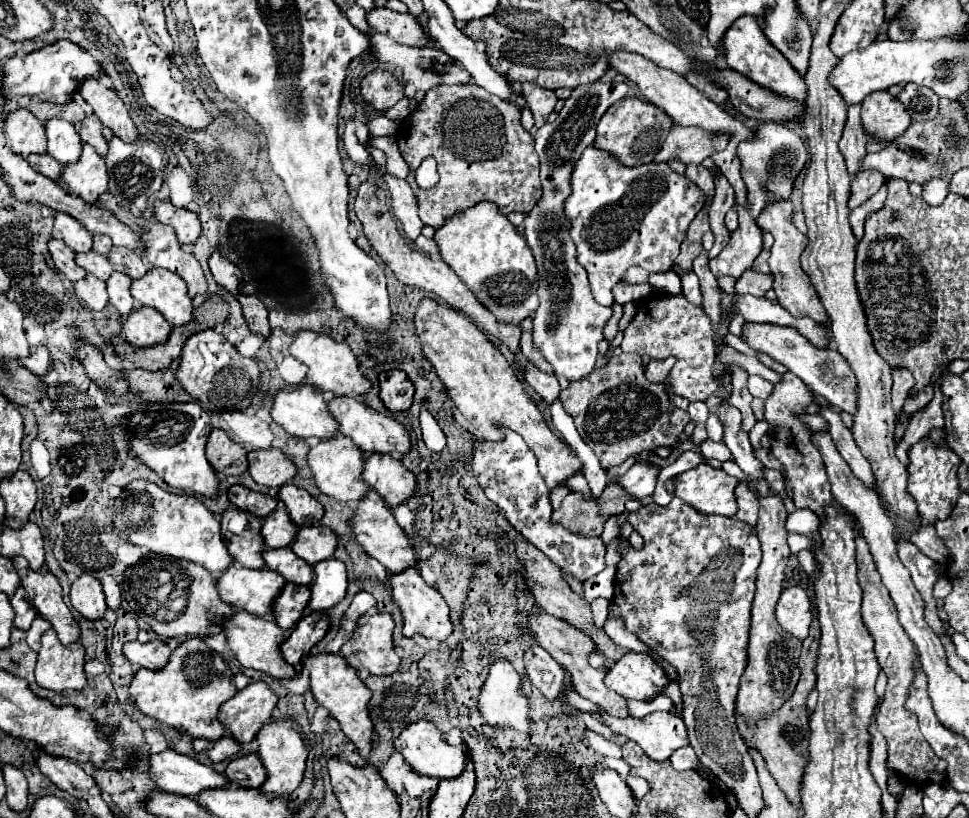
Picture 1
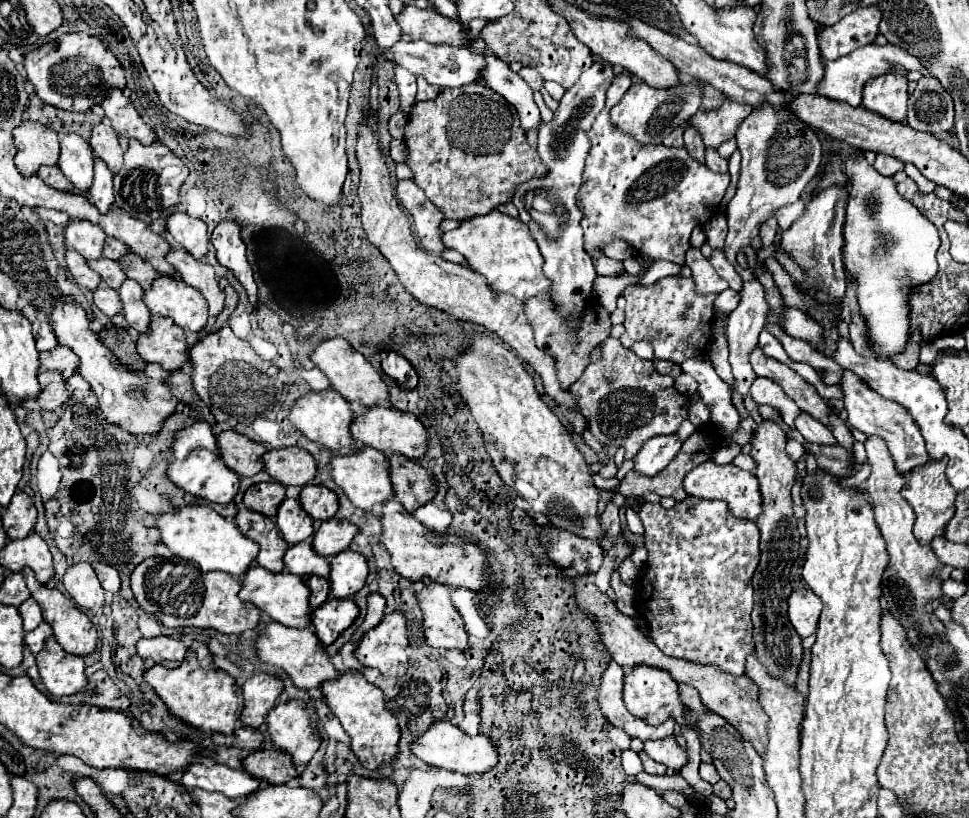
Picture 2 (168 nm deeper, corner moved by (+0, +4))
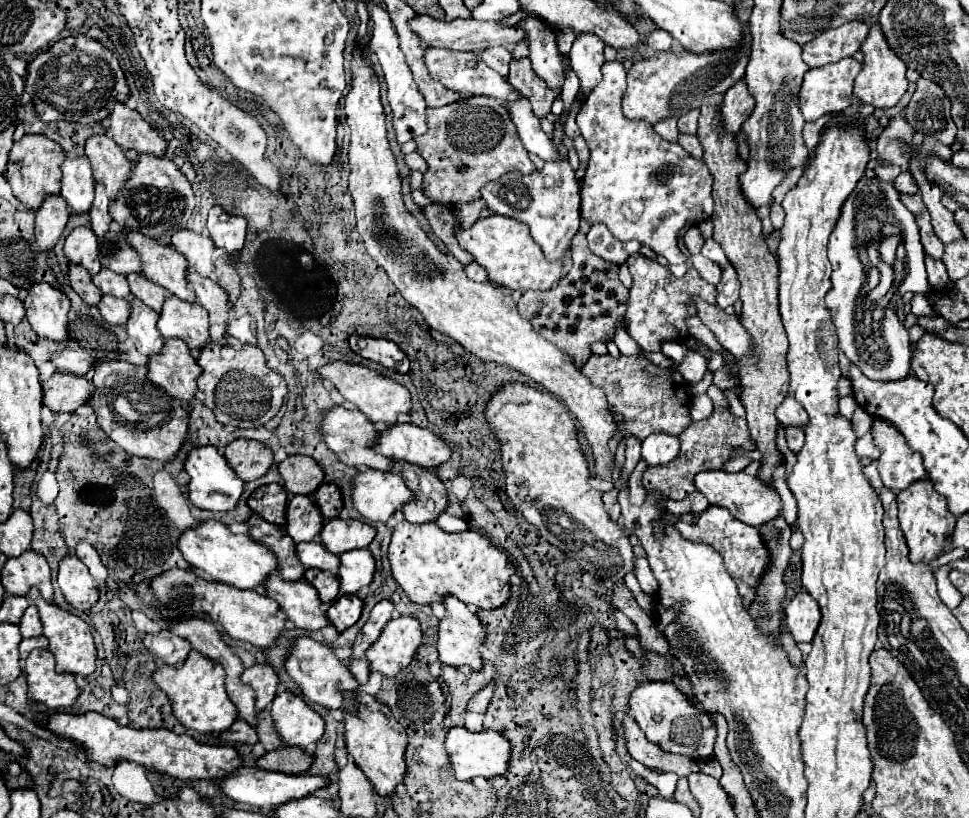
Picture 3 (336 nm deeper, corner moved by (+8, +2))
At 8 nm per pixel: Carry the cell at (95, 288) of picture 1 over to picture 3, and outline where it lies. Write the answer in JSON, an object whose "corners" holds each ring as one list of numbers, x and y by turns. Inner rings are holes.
{"corners":[[104,295,102,301,98,303,100,315,110,323,110,325,126,325,128,323,128,315,130,315,130,307,126,299,116,299,116,297,108,297]]}

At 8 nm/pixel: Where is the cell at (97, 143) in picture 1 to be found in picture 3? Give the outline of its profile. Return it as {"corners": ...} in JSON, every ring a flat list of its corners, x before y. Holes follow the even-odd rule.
{"corners":[[92,135,86,141,86,157,92,165,96,183,102,183,106,187,110,201,116,201,120,187,124,187,128,181,132,161,128,161,122,147,118,147,114,139,106,135]]}

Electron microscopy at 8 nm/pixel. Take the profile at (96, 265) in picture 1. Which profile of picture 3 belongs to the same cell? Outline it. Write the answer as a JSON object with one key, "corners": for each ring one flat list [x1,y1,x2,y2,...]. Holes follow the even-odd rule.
{"corners":[[102,269,98,275,92,277,92,281,106,295,114,295,114,297,120,297,120,299,128,299,132,295,126,277,118,275,118,273,112,273,108,269]]}

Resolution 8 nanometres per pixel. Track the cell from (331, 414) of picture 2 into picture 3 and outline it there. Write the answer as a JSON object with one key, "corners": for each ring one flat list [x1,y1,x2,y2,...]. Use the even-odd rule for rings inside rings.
{"corners":[[334,407,324,415,322,423,322,437,324,443,340,457,342,463,356,467,356,469,378,469,378,471,392,471,394,463,378,453,374,453,374,443,378,439,376,425,364,417,360,411,350,411,346,407]]}

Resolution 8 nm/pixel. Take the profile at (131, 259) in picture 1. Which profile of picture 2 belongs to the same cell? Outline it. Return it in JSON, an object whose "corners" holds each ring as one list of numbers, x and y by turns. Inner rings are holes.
{"corners":[[128,253,128,257,120,257,120,267,124,269,126,277,138,281,142,285,142,289,148,289,152,285,152,281,158,277,158,271,144,259,140,259,140,255,136,253]]}

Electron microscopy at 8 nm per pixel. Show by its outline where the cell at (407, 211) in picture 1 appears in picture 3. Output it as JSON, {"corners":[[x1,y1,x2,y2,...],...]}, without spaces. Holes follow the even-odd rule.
{"corners":[[430,205,430,207,424,207,424,215,428,217,430,227,436,233,436,237,440,237,442,243,446,245,448,253,452,253,464,265,474,261,472,255,468,255,468,251,460,249,458,243,456,243,456,219,454,219,454,213,448,207]]}

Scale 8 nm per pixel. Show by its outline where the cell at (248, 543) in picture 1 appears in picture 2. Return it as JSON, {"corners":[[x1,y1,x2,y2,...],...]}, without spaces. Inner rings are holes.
{"corners":[[262,517,262,531,260,527,254,527,250,529,246,535,256,541,260,545,260,551,258,551,258,557,256,557,256,563,268,571,282,571,284,569,284,563,282,563,282,557,284,557,284,551,288,549,288,543,280,537,278,529,276,529,276,523,270,521,270,527,264,523,266,519]]}

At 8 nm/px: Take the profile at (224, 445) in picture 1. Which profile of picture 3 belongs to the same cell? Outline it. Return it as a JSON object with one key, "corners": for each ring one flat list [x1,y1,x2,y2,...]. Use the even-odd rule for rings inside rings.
{"corners":[[236,439,224,449,224,457,228,459,230,467,242,481,254,481,270,469,274,463,272,449,260,441,252,439]]}

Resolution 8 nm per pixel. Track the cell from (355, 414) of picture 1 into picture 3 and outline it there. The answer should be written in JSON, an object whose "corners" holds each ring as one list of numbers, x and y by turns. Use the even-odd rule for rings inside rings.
{"corners":[[396,423,382,431,374,451,388,459,414,463,426,469,446,463,452,453,450,445,446,445,438,435,412,423]]}

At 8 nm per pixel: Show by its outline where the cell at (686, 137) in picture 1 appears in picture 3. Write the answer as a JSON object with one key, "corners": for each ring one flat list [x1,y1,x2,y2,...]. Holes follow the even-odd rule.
{"corners":[[740,79,734,87,730,87,724,93,724,103,722,103,722,115,724,115,724,127,730,133,738,133,744,119,752,115,752,107,756,107,756,101,748,93,748,87,744,79]]}

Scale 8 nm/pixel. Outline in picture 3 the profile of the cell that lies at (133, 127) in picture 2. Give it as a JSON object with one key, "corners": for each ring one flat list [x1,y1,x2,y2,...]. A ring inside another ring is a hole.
{"corners":[[116,103,110,115,110,129,108,135,122,147,134,149,138,153,148,153,162,157,168,149,166,139,152,129,138,111,128,109,124,103]]}

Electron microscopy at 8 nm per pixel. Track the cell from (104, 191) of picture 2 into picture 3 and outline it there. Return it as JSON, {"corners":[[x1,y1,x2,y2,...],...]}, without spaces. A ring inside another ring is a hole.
{"corners":[[96,185,96,199,94,199,94,205,90,211,90,227,98,239,102,239,102,235,110,229,110,223,112,223,112,217,108,213,108,205,110,205,110,201,108,201,104,187]]}

